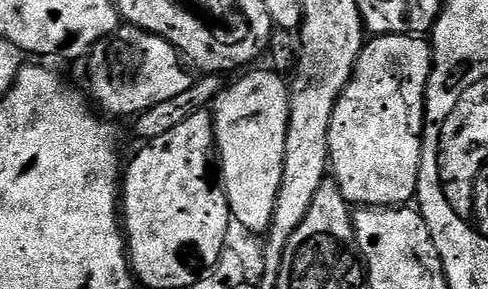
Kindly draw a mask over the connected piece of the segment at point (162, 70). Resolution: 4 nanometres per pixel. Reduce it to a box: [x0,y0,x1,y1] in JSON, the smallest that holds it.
[84,26,194,117]

